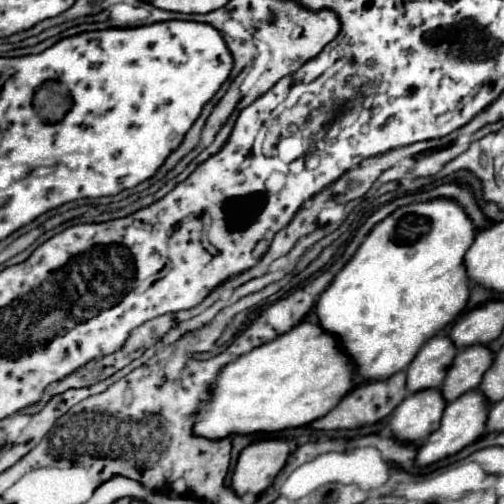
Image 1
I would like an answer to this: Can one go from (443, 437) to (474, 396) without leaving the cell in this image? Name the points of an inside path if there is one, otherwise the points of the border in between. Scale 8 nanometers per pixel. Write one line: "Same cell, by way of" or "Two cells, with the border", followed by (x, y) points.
Same cell, by way of (446, 438)

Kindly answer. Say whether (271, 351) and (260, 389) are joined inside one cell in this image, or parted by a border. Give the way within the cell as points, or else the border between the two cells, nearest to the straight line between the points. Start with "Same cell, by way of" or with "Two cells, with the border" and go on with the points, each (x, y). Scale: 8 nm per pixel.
Same cell, by way of (256, 370)

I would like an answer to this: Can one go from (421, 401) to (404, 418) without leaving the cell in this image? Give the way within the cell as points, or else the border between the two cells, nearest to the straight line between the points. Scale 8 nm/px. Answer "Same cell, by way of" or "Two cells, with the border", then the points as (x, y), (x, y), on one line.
Same cell, by way of (411, 408)

